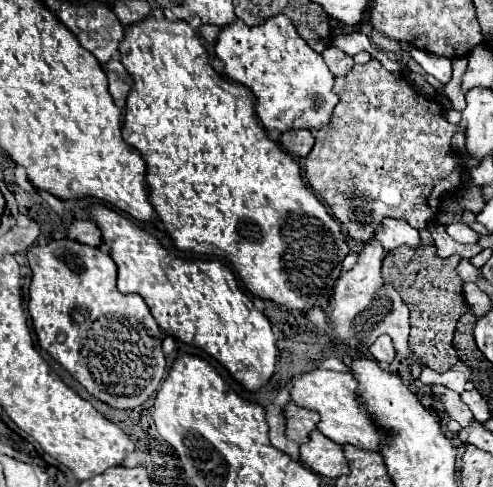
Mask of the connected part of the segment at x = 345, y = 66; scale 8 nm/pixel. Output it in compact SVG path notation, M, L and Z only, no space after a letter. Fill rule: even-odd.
M328 47L328 49L322 53L322 57L324 57L328 69L330 69L336 77L346 77L346 75L350 73L352 65L354 65L352 57L346 55L344 51L336 49L336 47Z

